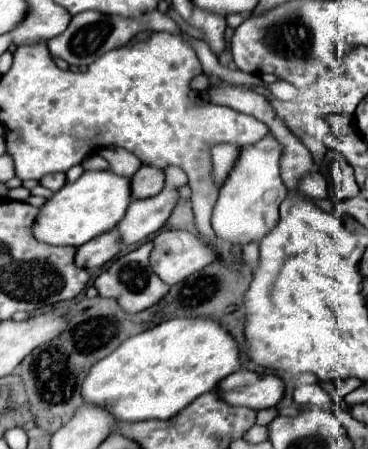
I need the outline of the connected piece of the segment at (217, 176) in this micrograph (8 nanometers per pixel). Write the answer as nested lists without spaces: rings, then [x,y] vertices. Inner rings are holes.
[[[220,142],[216,146],[210,148],[210,158],[212,158],[212,180],[216,184],[216,188],[220,188],[226,178],[230,176],[238,156],[240,156],[240,146],[228,144],[228,142]]]

